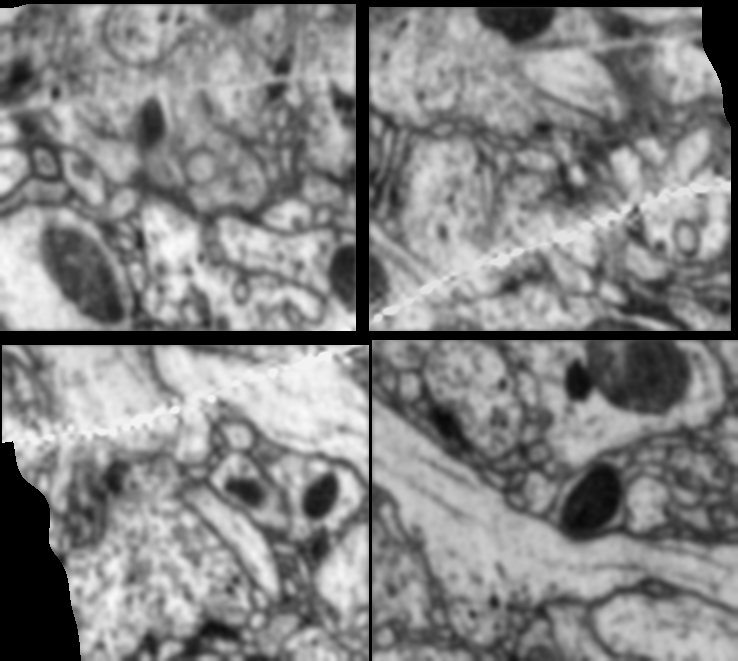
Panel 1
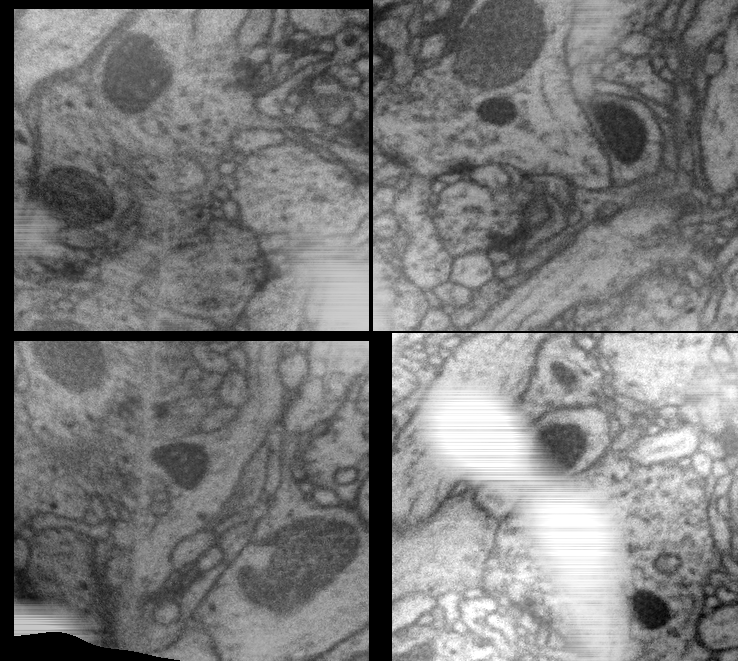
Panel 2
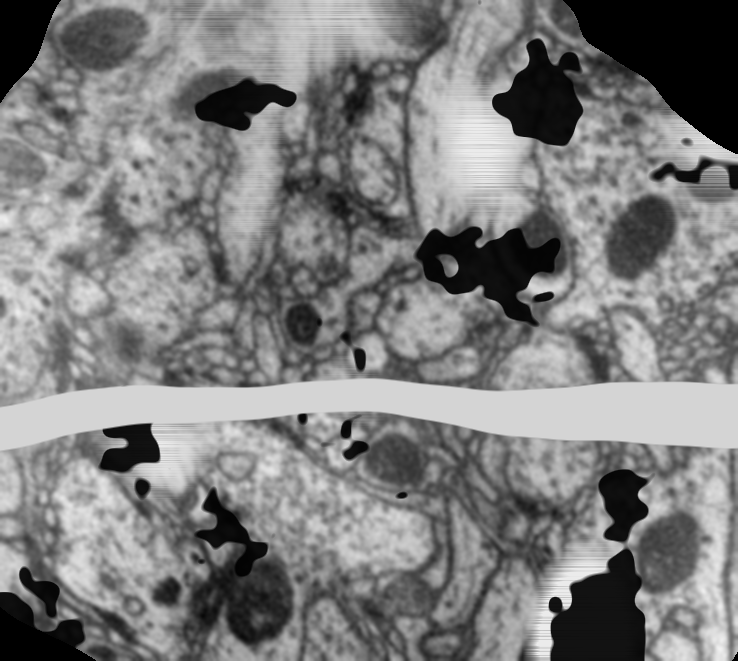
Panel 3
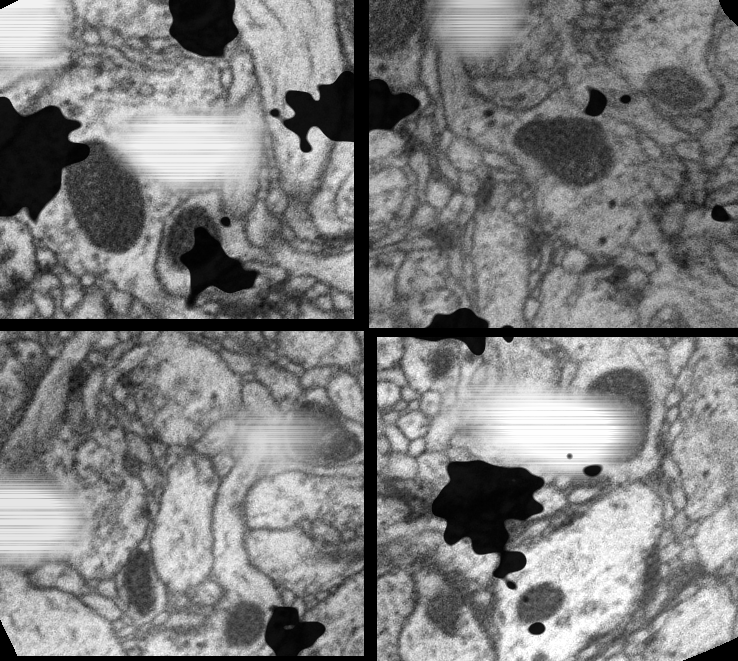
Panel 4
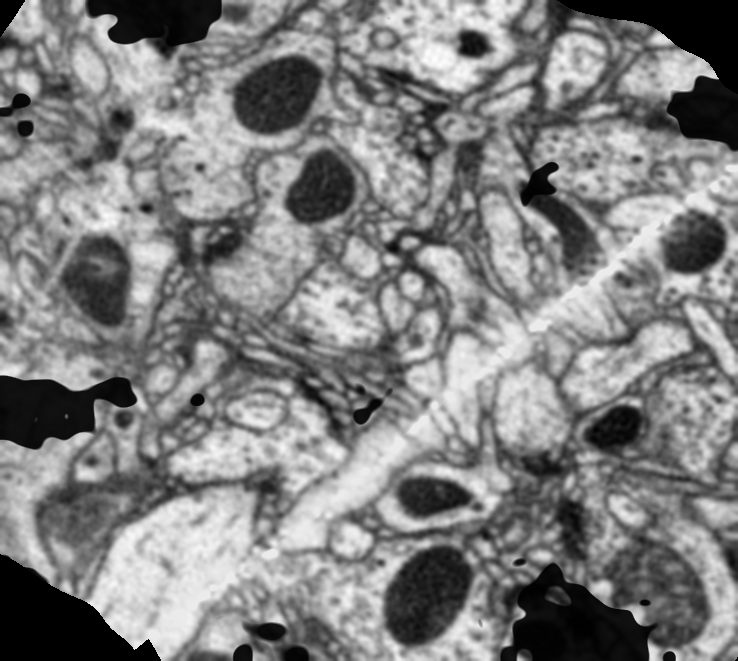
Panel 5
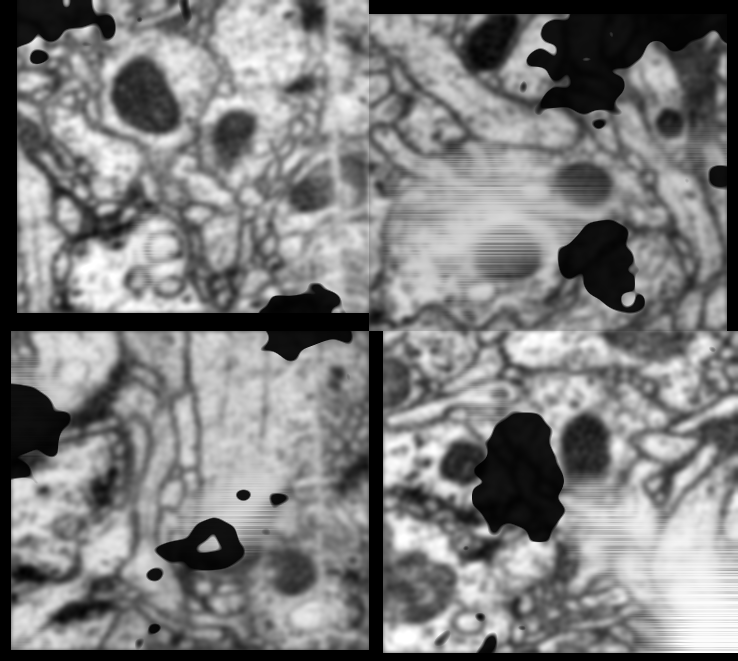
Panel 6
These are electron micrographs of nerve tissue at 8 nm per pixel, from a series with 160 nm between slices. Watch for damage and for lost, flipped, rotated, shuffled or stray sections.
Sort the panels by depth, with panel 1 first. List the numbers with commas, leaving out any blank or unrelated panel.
1, 2, 3, 4, 5, 6

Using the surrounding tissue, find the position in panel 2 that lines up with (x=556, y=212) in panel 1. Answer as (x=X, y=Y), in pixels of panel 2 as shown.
(x=333, y=82)

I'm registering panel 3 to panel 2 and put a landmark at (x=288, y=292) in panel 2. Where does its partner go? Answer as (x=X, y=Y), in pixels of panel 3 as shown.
(x=233, y=206)

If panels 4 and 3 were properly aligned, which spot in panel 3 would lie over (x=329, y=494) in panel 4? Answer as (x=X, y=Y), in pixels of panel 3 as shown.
(x=375, y=525)

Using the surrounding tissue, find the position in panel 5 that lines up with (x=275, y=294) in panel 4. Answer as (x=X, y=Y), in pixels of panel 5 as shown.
(x=391, y=417)

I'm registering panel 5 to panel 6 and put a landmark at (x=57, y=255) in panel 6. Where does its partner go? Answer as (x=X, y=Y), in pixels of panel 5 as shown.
(x=482, y=88)

